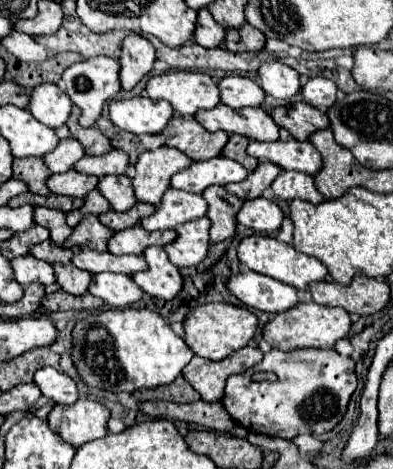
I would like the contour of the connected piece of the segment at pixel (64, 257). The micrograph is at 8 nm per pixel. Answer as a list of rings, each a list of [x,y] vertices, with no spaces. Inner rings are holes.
[[[51,239],[39,243],[37,247],[31,247],[31,255],[37,255],[37,259],[43,259],[47,263],[63,263],[63,265],[69,265],[73,255],[79,253],[79,251],[81,251],[81,247],[65,249],[65,247],[51,243]]]

